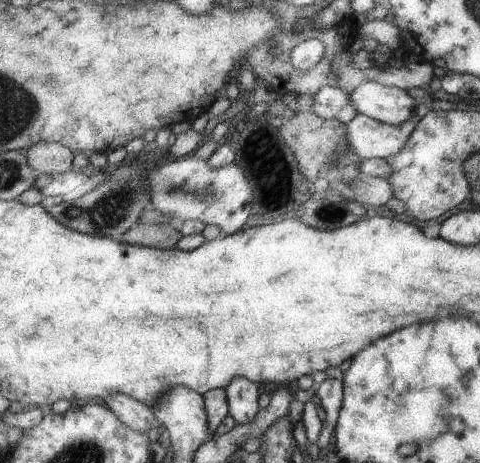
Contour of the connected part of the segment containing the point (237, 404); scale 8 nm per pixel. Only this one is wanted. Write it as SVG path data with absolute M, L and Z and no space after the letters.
M236 377L228 387L225 387L228 395L229 410L231 416L238 424L246 424L254 421L260 411L260 394L262 387L255 381L245 377Z

